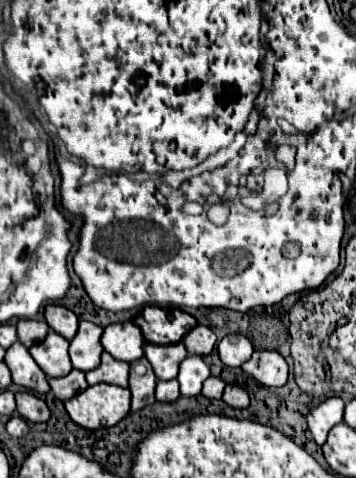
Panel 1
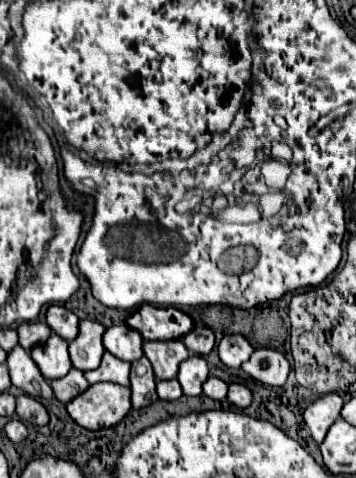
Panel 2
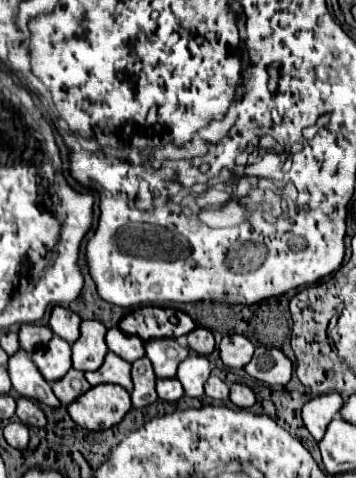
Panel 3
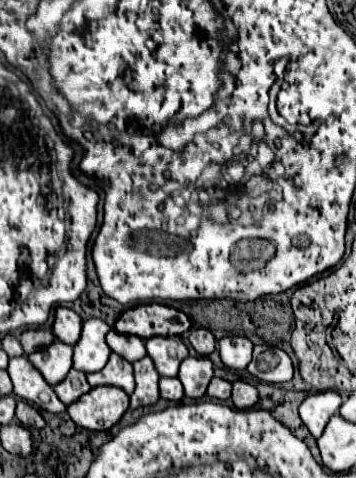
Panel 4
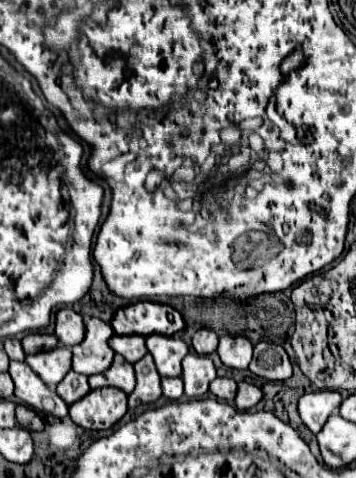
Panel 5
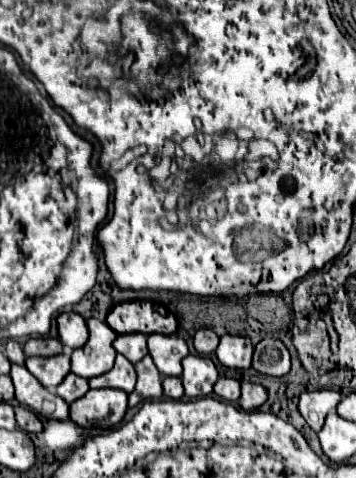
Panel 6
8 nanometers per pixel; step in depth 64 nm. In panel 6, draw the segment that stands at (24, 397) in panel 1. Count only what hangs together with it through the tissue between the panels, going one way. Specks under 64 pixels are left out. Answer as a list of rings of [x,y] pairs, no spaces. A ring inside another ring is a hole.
[[[16,406],[16,422],[18,428],[24,432],[42,432],[42,420],[28,408],[24,406]]]

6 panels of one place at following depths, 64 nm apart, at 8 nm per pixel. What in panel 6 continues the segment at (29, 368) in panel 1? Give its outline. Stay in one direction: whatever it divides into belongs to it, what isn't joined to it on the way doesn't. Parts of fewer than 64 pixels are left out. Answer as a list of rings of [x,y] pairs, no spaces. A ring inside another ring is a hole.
[[[12,364],[10,372],[14,386],[16,386],[16,400],[22,406],[28,406],[36,414],[42,414],[46,418],[56,418],[56,420],[68,420],[68,404],[60,400],[60,396],[48,392],[30,372],[28,368],[20,364]]]

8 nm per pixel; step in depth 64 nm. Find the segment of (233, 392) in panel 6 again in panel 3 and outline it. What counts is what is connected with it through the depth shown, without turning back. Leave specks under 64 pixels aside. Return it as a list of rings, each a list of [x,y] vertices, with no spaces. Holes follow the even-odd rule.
[[[210,376],[206,382],[206,396],[214,400],[226,400],[228,398],[228,384],[224,384],[218,376]]]

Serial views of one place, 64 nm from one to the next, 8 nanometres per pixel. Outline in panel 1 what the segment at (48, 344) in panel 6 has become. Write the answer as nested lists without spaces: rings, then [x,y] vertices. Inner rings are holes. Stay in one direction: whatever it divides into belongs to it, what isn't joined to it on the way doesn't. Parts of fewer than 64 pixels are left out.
[[[18,320],[18,340],[30,348],[32,344],[40,342],[48,334],[48,324],[44,320]]]

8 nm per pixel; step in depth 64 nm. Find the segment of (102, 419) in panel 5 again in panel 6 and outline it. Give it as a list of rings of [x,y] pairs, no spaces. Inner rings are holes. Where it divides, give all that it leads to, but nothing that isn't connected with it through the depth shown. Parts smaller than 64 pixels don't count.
[[[116,388],[88,390],[84,398],[70,404],[70,420],[82,428],[110,430],[126,414],[128,394]]]

